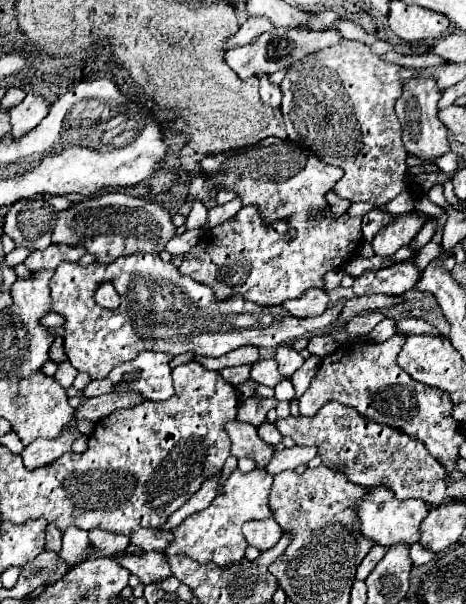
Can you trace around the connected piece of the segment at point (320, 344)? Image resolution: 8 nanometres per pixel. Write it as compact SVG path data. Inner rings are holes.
M318 335L318 337L312 337L310 343L308 343L308 351L310 351L312 355L318 355L318 357L330 355L336 347L338 347L338 343L336 343L330 335Z

